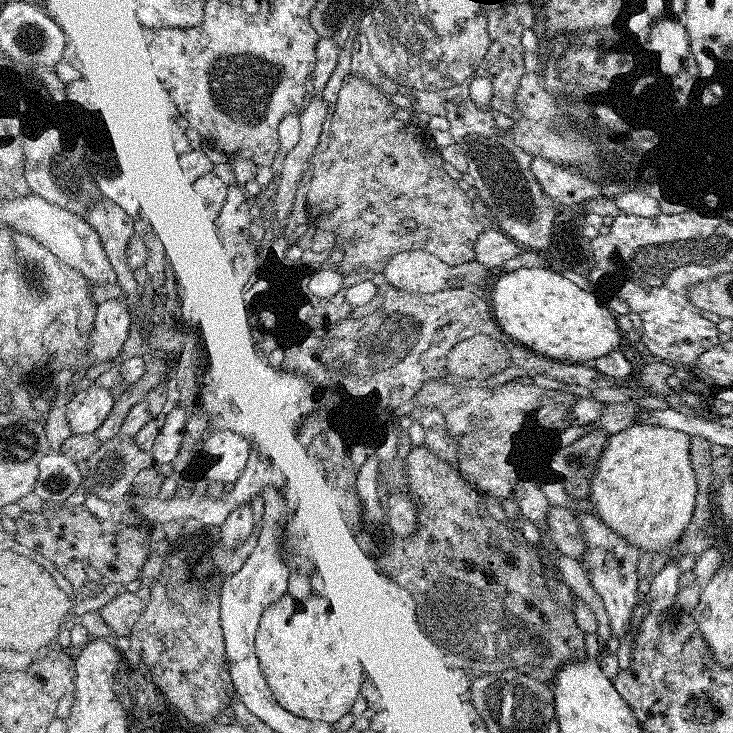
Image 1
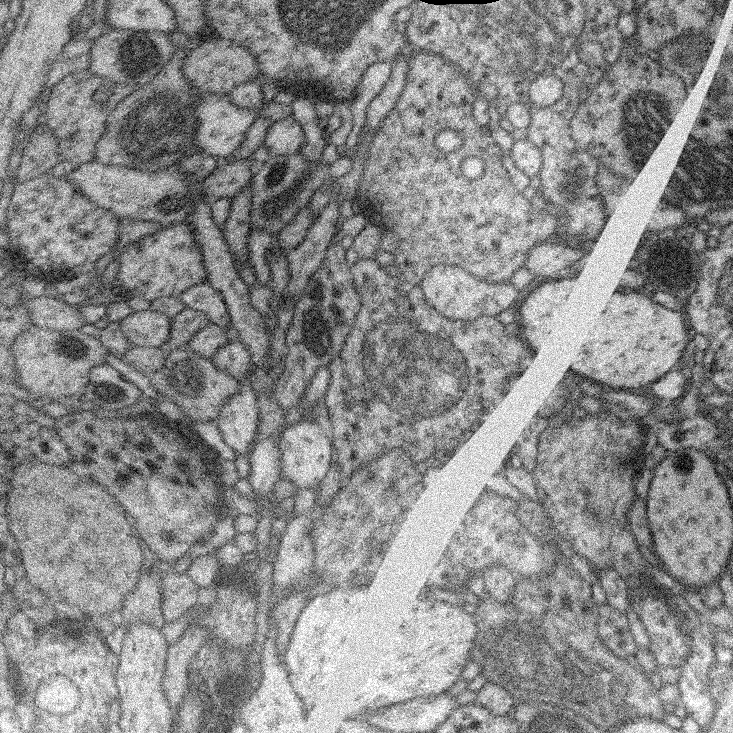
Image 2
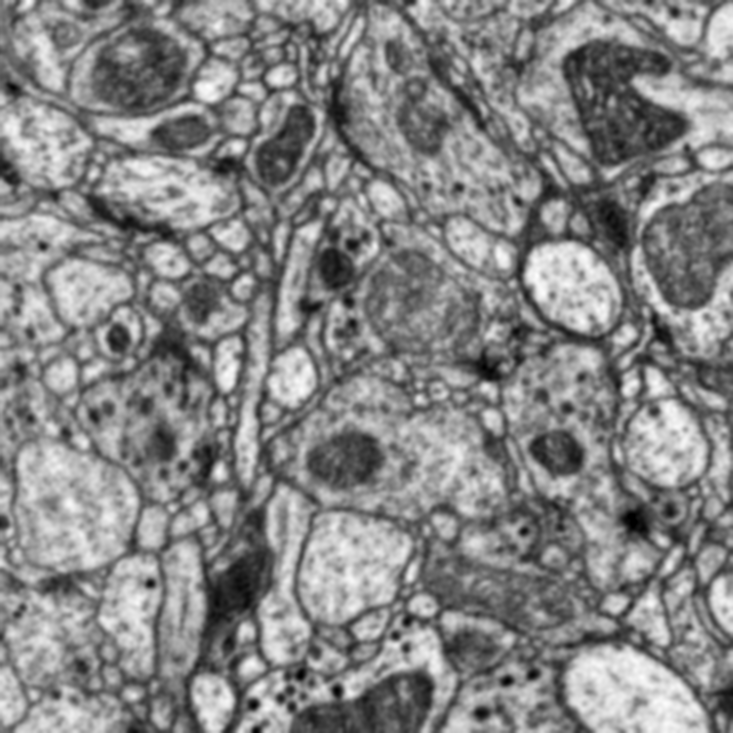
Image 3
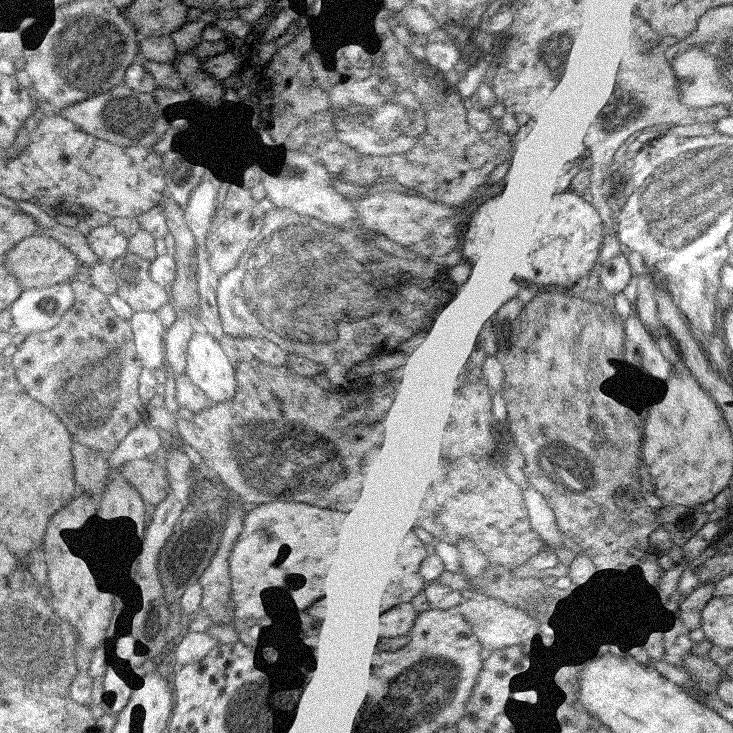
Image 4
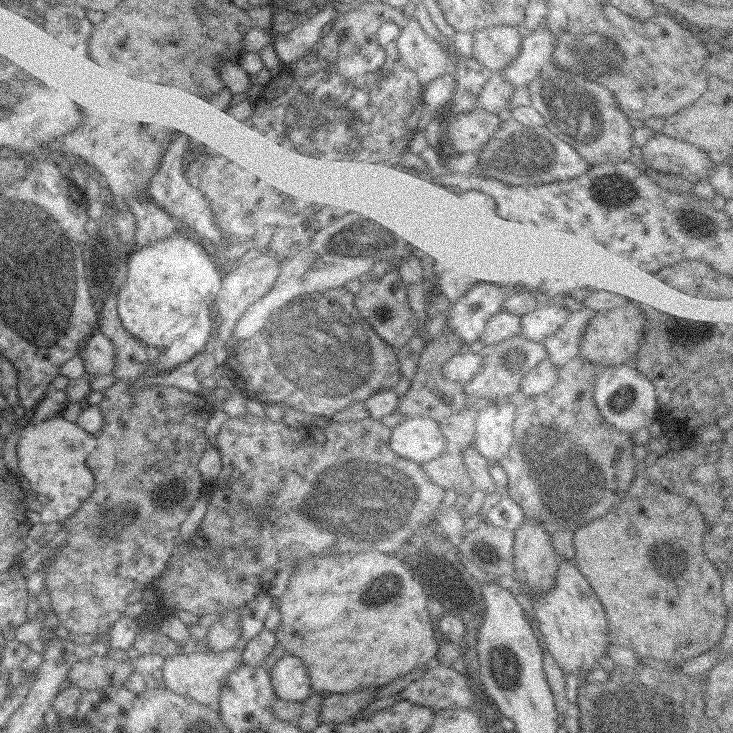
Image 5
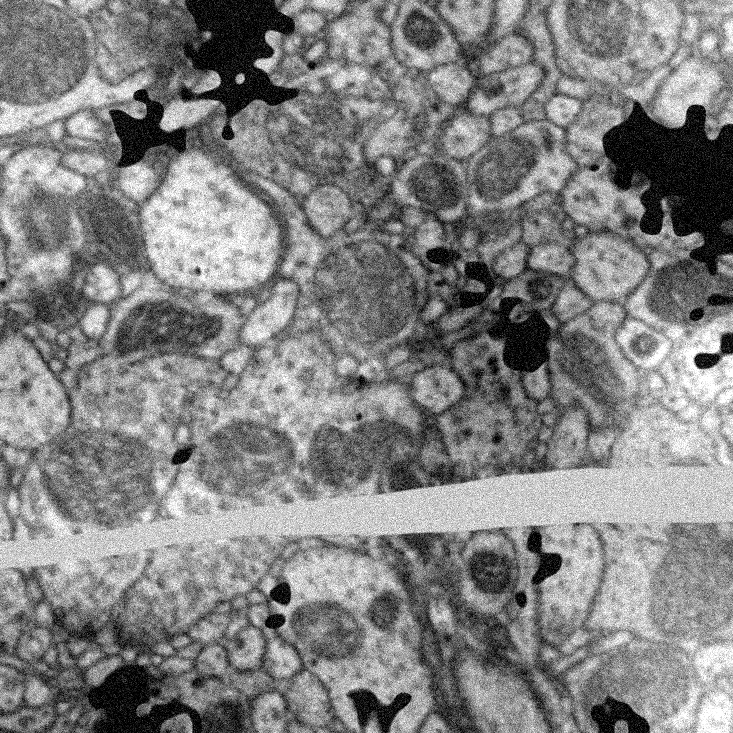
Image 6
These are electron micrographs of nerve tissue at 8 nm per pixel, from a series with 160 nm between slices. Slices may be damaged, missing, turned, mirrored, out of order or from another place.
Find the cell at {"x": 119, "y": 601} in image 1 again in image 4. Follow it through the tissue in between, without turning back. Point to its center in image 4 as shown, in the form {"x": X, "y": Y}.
{"x": 152, "y": 482}

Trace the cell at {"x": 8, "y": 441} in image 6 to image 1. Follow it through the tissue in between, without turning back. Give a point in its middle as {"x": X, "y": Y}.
{"x": 648, "y": 486}

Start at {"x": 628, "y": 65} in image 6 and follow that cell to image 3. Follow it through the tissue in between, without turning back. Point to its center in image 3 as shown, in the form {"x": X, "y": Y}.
{"x": 33, "y": 42}

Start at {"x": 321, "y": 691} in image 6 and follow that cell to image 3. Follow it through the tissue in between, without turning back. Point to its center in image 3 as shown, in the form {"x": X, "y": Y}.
{"x": 322, "y": 657}

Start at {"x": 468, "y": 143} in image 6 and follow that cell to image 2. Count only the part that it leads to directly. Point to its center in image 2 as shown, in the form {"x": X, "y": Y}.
{"x": 228, "y": 180}

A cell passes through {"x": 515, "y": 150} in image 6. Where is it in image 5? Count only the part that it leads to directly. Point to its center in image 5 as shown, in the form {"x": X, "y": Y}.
{"x": 523, "y": 154}

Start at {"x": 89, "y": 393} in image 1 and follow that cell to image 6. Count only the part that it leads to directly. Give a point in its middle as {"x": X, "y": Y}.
{"x": 553, "y": 258}

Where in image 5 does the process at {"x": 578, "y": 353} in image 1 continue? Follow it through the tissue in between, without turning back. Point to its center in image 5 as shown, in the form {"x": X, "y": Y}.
{"x": 170, "y": 295}

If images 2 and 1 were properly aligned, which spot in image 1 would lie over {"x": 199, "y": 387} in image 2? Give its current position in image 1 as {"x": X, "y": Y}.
{"x": 126, "y": 460}

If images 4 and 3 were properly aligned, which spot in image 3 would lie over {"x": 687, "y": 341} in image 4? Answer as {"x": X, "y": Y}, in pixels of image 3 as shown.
{"x": 688, "y": 375}

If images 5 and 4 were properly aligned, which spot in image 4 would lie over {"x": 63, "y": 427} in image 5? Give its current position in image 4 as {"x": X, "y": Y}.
{"x": 682, "y": 373}

